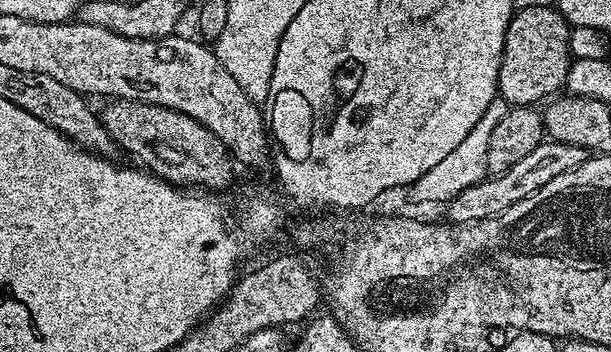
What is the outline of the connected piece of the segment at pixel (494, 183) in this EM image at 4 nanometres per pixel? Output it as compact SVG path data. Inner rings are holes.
M555 141L540 143L538 149L526 153L526 157L522 157L522 161L510 165L510 169L506 169L506 173L489 174L474 185L462 189L462 193L451 196L447 200L447 218L453 223L462 224L494 217L498 213L510 209L510 205L530 197L538 189L542 189L550 181L554 181L554 177L558 177L558 173L566 173L578 165L582 165L582 161L586 161L588 158L590 158L590 152L586 147Z

